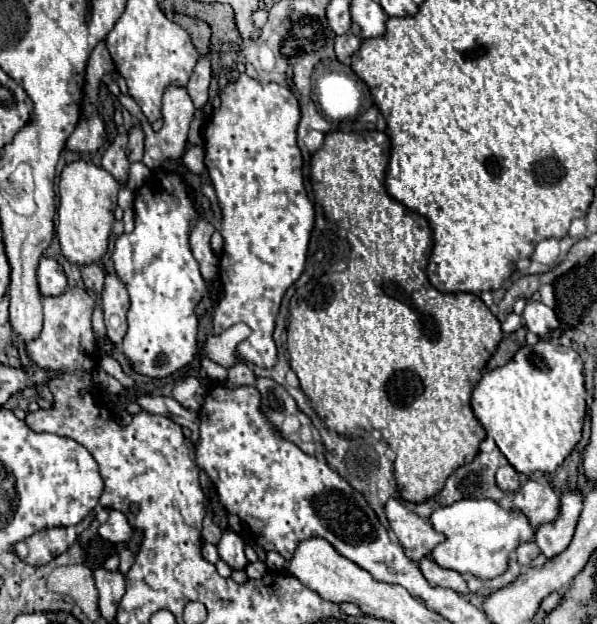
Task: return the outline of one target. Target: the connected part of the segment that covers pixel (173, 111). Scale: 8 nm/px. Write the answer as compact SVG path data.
M172 84L170 88L166 88L164 98L162 98L162 122L164 122L164 126L162 126L162 130L157 132L154 132L140 107L130 96L121 94L118 100L132 116L141 121L140 124L144 132L146 132L146 152L143 154L142 162L148 166L149 169L152 170L159 167L164 160L168 160L168 158L178 158L178 156L182 156L184 146L186 146L186 138L188 138L188 126L190 126L190 122L192 122L192 118L194 118L194 104L192 104L192 100L190 100L190 94L188 94L188 88L186 88L186 86L174 86L174 84Z

